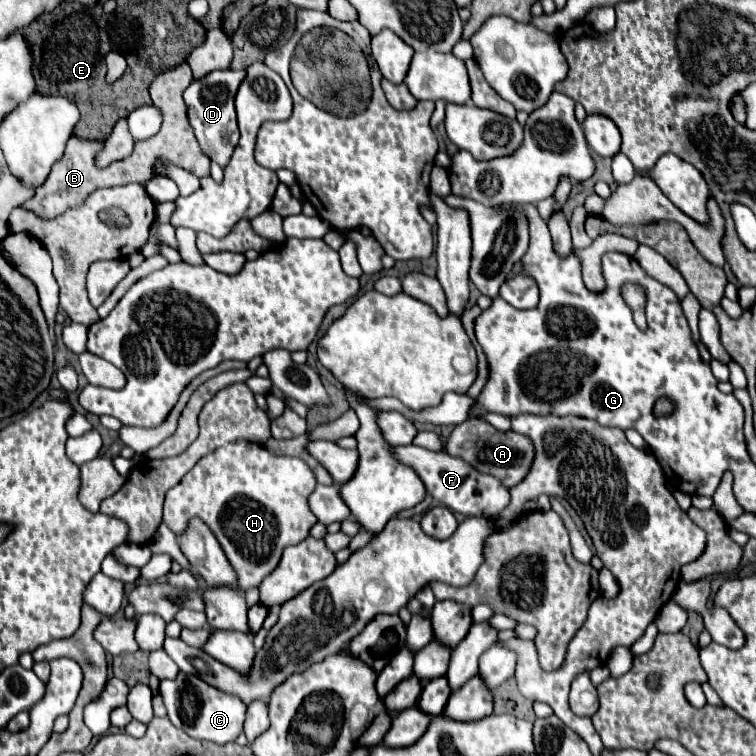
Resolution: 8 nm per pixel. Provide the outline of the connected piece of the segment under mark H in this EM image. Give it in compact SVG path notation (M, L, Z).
M228 443L228 447L220 447L214 453L200 459L196 467L192 467L192 471L188 471L188 475L184 475L184 479L166 493L164 523L170 527L176 539L180 539L190 519L200 517L200 521L206 523L208 529L214 533L228 561L236 569L240 587L248 591L250 587L258 587L262 579L276 569L284 547L304 541L310 529L318 523L316 515L312 515L308 507L308 495L314 489L316 477L302 459L272 455L256 443Z

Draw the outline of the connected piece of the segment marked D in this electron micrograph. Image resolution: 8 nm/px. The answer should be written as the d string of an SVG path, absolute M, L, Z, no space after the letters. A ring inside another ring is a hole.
M232 69L212 71L206 77L192 81L192 87L188 87L184 91L184 101L188 105L188 119L194 129L194 135L198 139L202 151L212 161L216 161L220 167L224 167L230 161L232 151L240 137L238 125L236 125L234 97L236 97L240 83L244 81L244 75L246 75L246 71L232 71Z

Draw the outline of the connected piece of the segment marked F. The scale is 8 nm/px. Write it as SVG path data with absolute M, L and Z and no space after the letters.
M416 445L396 447L394 453L400 461L410 465L422 477L428 493L436 501L440 501L442 505L446 505L456 513L462 513L466 517L486 515L486 519L492 519L492 515L498 515L500 511L504 511L504 507L508 507L508 499L510 499L508 487L504 487L504 483L500 483L500 479L496 479L494 475L484 475L482 471L468 467L468 463L464 463L464 459L460 457L452 457L446 451L438 451L438 453L428 451Z

